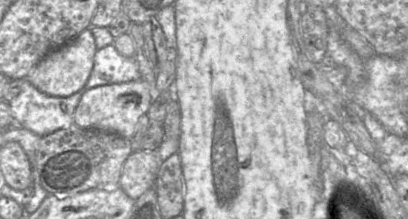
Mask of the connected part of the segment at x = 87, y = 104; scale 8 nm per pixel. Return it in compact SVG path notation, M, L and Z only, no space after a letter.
M141 78L126 83L97 86L82 95L74 112L74 124L80 128L115 133L131 140L139 118L146 115L151 103L152 88Z

